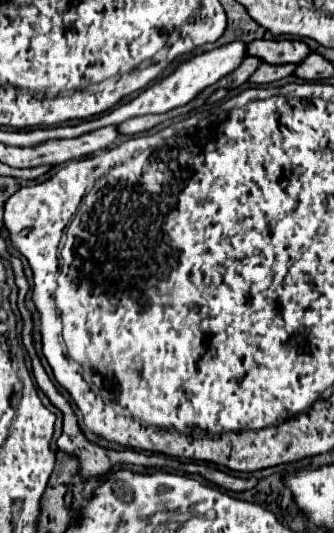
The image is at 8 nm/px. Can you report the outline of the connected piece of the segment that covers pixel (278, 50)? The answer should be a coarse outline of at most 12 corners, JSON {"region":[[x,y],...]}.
{"region":[[254,40],[248,54],[268,64],[300,64],[300,40]]}

